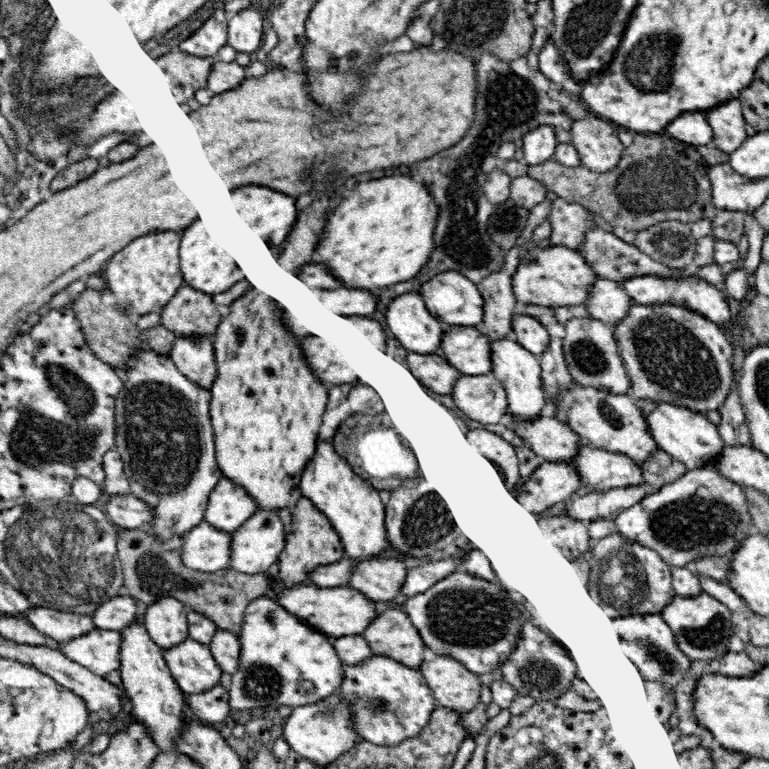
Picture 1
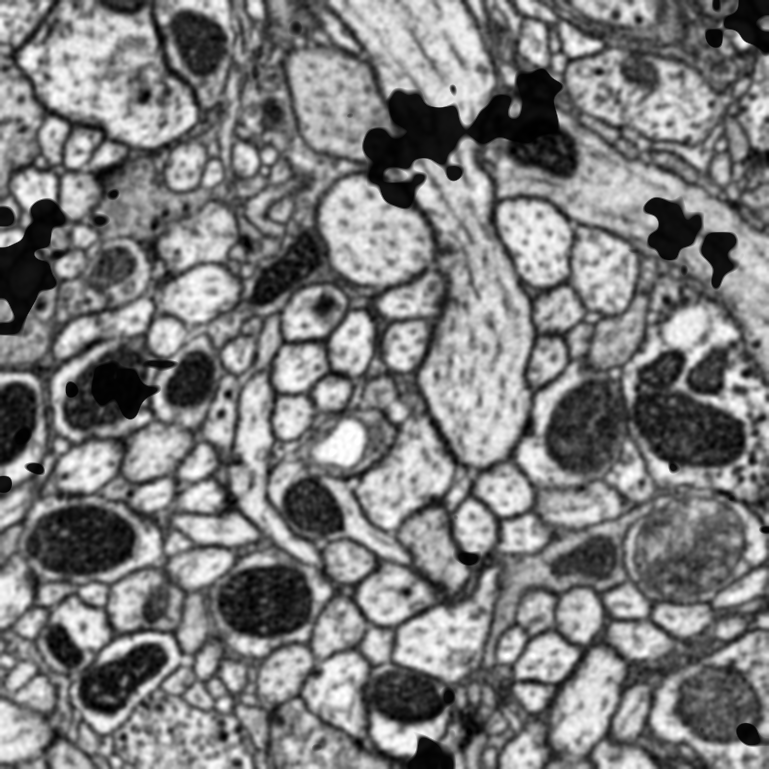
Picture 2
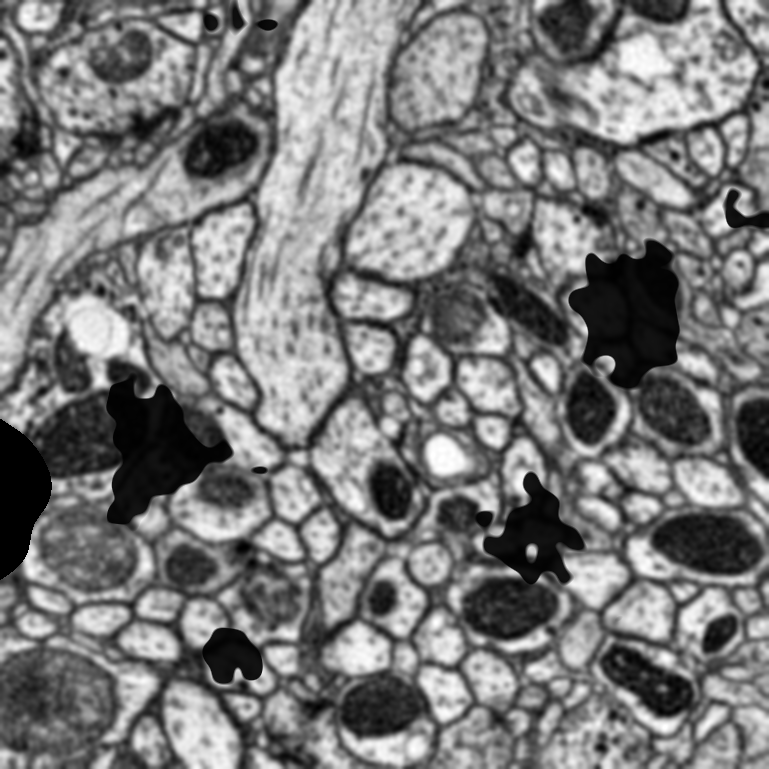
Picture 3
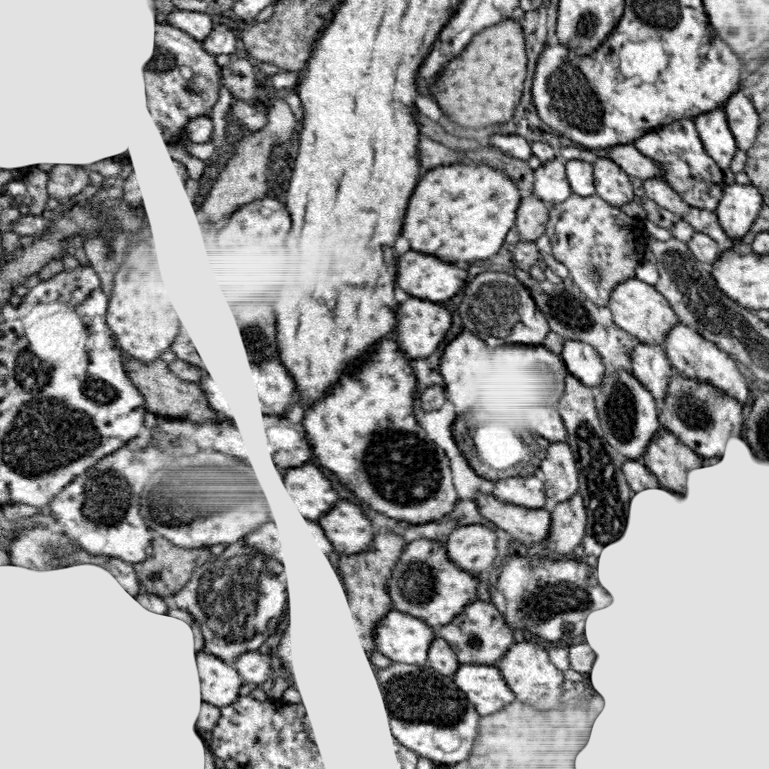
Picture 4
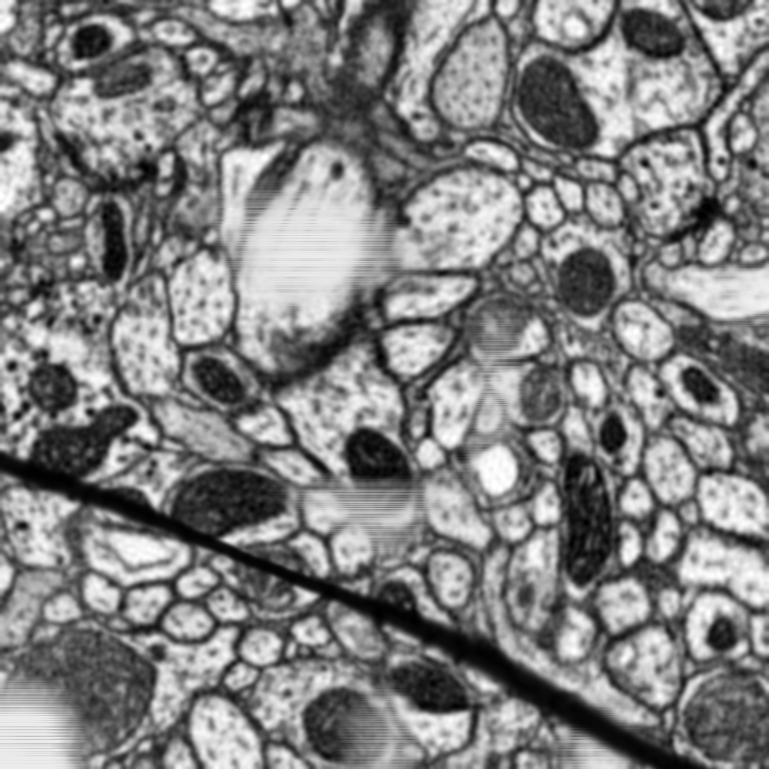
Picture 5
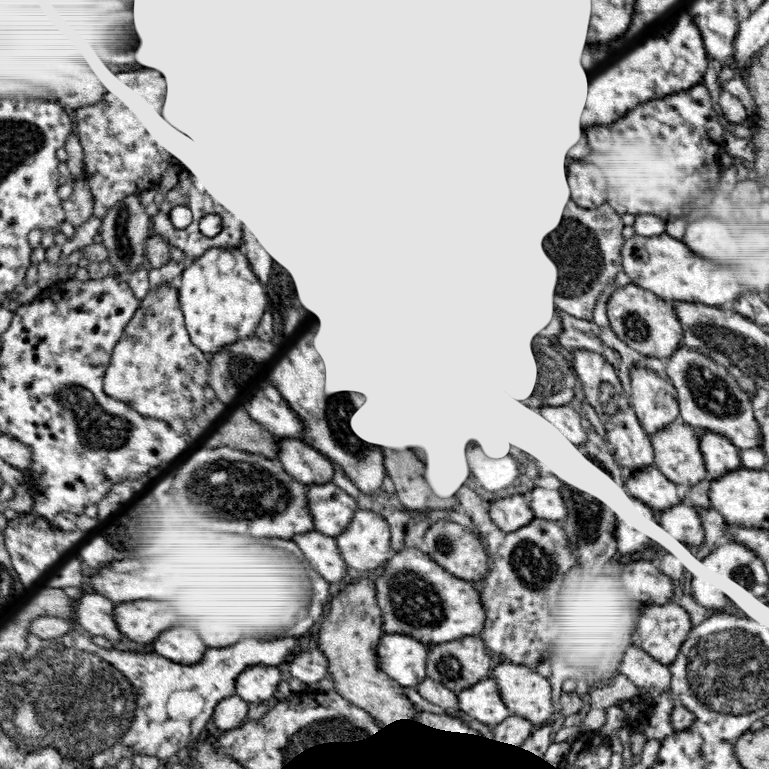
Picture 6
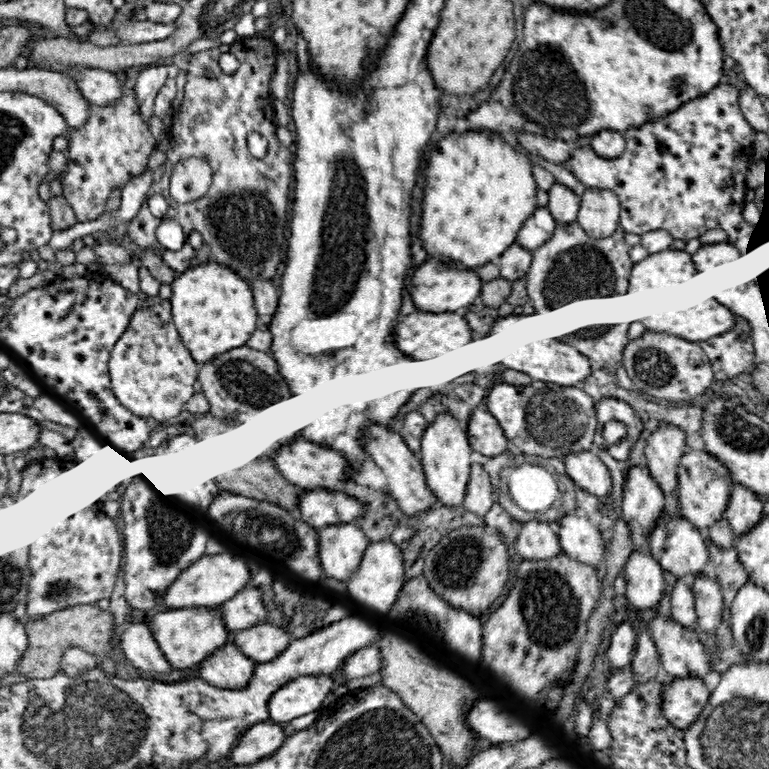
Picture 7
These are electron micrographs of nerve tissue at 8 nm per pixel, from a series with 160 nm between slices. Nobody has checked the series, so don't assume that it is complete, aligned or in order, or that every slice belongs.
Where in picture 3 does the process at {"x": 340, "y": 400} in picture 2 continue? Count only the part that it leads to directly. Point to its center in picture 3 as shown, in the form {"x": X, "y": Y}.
{"x": 452, "y": 409}

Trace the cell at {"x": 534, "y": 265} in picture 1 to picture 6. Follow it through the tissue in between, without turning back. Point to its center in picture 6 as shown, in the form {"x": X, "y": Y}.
{"x": 648, "y": 325}

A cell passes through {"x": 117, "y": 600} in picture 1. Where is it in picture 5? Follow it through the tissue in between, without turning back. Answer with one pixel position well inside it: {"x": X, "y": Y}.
{"x": 199, "y": 581}

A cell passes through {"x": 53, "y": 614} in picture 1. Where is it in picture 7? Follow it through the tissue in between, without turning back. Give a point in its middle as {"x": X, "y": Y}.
{"x": 187, "y": 638}

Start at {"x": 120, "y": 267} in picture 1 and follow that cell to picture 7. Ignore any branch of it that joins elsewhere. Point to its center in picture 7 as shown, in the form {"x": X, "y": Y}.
{"x": 154, "y": 375}

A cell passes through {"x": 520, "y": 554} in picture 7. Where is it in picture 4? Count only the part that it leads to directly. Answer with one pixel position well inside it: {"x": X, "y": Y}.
{"x": 528, "y": 492}

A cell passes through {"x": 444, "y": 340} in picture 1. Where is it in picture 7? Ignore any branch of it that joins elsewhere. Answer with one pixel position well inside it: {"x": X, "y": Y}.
{"x": 544, "y": 419}

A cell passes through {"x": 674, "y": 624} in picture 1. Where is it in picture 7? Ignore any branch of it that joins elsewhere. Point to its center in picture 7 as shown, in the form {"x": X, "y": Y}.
{"x": 753, "y": 617}

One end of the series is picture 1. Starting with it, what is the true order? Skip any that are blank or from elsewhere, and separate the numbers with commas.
1, 2, 3, 4, 5, 6, 7

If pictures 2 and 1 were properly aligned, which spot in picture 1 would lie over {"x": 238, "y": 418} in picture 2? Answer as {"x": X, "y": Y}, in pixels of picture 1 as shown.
{"x": 549, "y": 403}

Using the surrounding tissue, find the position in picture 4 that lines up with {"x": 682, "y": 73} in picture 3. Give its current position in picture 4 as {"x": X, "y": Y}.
{"x": 676, "y": 70}

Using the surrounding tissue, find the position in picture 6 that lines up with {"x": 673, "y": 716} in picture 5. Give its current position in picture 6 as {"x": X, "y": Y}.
{"x": 676, "y": 667}

